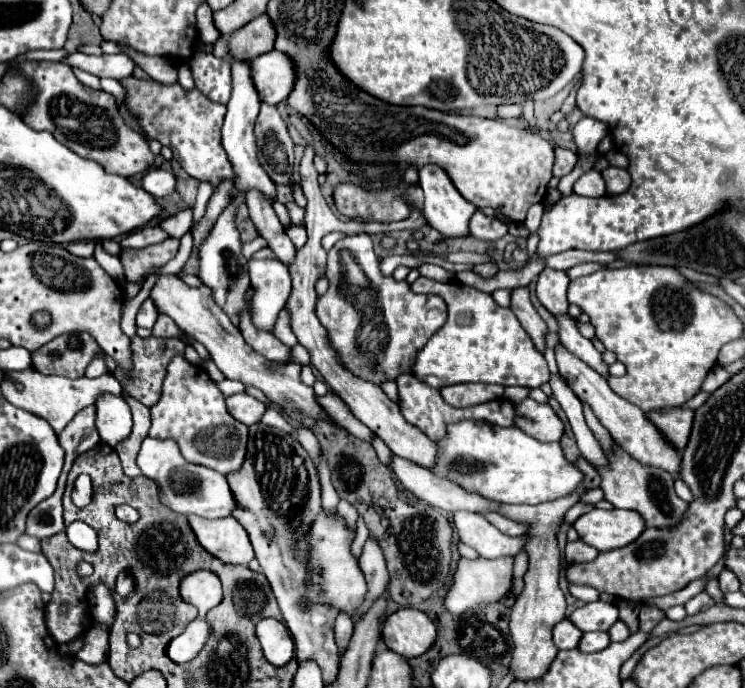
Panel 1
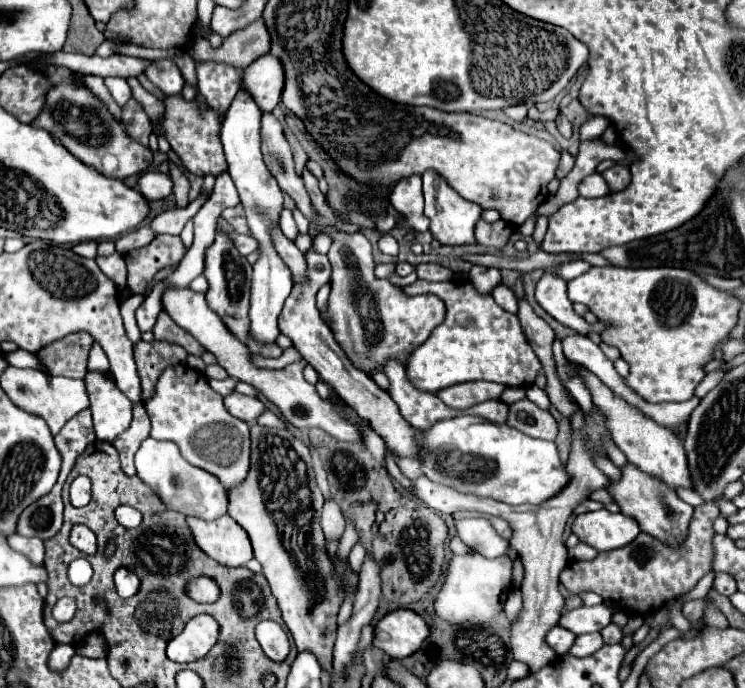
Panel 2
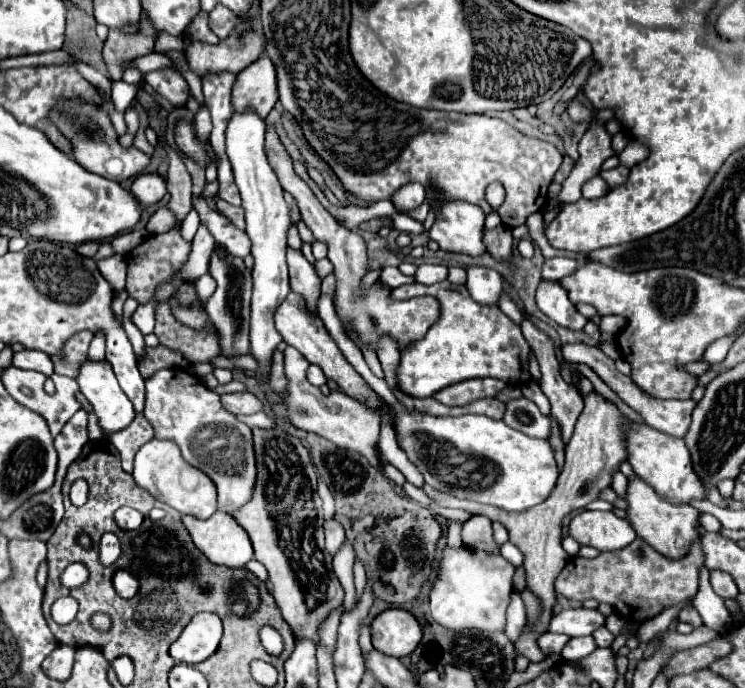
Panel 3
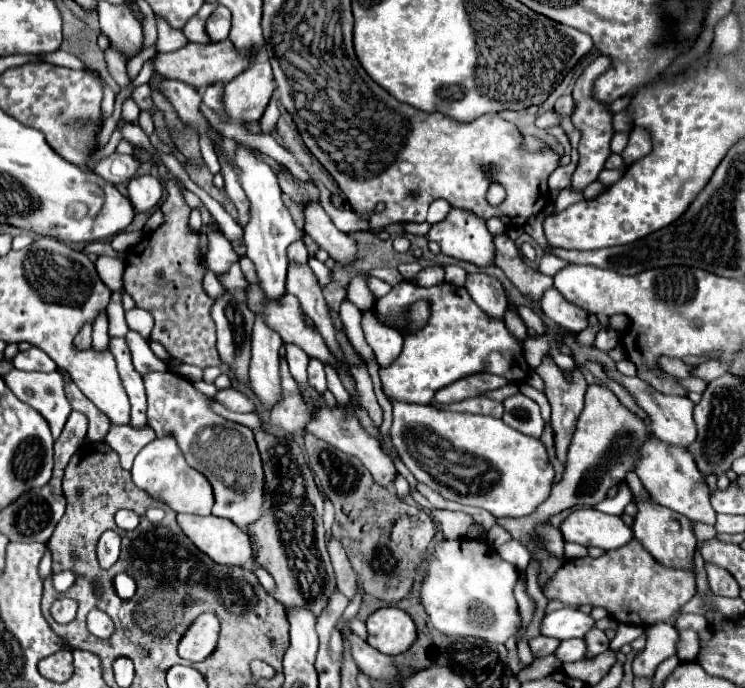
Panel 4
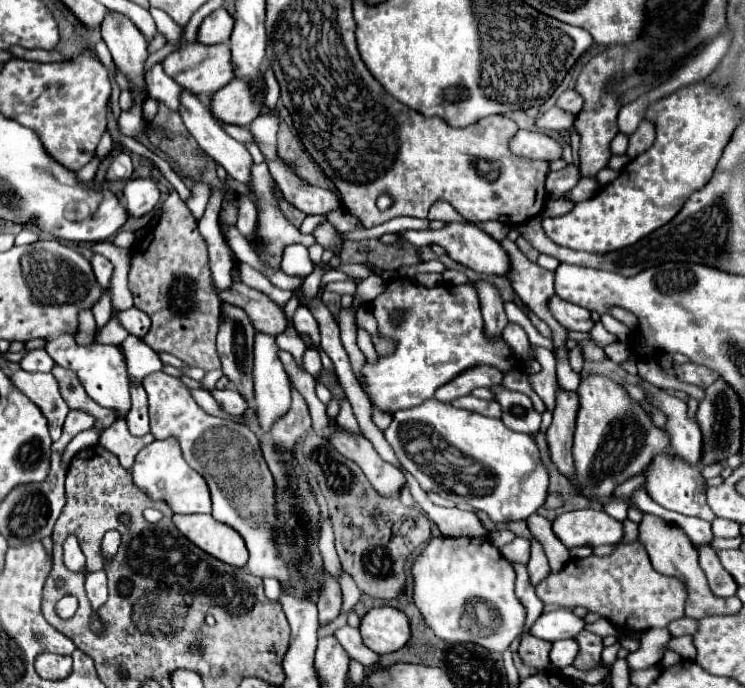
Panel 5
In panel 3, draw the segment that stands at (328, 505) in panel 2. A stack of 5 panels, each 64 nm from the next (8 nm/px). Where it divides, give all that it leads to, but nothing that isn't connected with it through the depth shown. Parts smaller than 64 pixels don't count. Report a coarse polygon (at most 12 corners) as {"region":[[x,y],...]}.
{"region":[[324,520],[326,548],[332,554],[346,540],[342,524]]}

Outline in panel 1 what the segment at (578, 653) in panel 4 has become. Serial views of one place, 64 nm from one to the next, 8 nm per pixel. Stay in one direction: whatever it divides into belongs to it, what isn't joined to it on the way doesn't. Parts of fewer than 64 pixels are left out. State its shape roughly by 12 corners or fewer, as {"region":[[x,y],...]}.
{"region":[[586,632],[578,648],[598,652],[610,644],[608,632]]}

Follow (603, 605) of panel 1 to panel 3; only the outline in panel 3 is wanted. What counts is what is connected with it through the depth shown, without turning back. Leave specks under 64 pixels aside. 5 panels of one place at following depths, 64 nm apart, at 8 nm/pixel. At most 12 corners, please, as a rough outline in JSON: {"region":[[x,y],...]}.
{"region":[[570,608],[558,612],[550,630],[574,636],[604,626],[600,610]]}

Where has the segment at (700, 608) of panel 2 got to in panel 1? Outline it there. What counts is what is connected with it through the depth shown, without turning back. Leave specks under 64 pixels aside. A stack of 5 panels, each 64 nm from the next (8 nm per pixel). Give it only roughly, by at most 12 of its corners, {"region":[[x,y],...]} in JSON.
{"region":[[700,592],[686,602],[688,614],[698,614],[712,606],[712,596]]}

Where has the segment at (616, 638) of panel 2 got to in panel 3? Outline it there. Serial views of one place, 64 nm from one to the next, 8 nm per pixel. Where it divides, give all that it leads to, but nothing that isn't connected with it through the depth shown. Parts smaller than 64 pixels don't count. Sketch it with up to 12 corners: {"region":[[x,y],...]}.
{"region":[[606,626],[594,632],[594,640],[602,646],[614,642],[612,634]]}

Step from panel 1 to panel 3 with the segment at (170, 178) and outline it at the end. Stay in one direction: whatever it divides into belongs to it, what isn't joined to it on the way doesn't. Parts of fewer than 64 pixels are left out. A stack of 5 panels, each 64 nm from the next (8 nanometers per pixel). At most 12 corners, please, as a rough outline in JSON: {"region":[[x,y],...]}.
{"region":[[140,174],[132,194],[142,206],[166,196],[160,174]]}

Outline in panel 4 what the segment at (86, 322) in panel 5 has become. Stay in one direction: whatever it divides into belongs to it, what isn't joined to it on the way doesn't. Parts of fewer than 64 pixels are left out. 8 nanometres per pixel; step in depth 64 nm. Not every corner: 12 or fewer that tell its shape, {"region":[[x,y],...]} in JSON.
{"region":[[84,326],[76,338],[76,350],[88,350],[92,342],[92,326]]}

